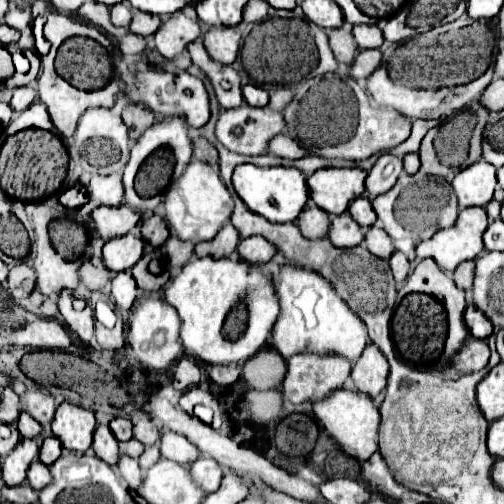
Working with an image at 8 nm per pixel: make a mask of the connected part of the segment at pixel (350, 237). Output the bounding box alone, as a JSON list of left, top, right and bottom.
[329,212,365,248]

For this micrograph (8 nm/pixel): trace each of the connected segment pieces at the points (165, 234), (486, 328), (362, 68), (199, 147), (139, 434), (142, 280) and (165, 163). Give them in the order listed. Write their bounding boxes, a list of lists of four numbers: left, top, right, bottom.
[[141,214,169,246],[465,306,493,338],[351,50,381,80],[193,138,219,166],[133,420,161,446],[133,256,169,290],[135,146,175,198]]

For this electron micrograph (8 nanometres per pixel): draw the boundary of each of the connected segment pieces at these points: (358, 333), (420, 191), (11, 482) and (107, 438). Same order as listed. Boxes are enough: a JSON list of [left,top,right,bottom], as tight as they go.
[[271,264,367,364],[373,172,459,242],[3,440,39,486],[93,426,119,466]]

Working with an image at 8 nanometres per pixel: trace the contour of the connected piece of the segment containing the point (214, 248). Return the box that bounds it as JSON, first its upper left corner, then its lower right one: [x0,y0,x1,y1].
[195,222,241,258]

